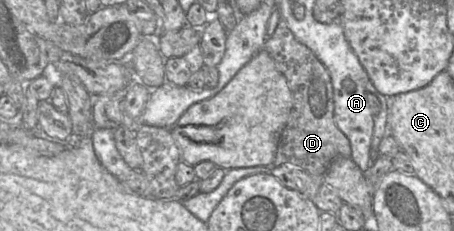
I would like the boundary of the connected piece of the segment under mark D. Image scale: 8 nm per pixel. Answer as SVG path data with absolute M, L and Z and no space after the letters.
M282 17L274 33L265 40L262 49L269 53L276 68L285 76L293 97L292 109L271 167L299 167L314 178L323 178L333 160L351 157L350 142L334 121L330 74L315 54L295 38Z

